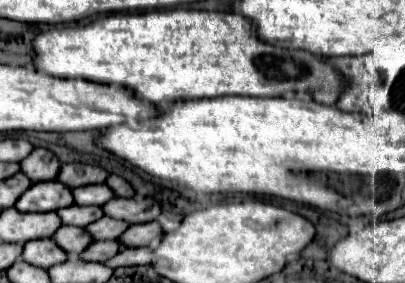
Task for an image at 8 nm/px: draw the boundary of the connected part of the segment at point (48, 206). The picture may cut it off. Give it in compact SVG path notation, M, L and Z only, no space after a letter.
M50 180L50 182L36 182L32 184L16 202L16 210L20 212L54 212L66 206L72 206L72 192L64 188L64 184Z

